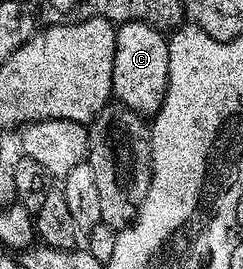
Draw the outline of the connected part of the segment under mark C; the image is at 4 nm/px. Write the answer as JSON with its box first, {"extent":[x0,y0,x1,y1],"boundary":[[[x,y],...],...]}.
{"extent":[112,21,168,119],"boundary":[[[123,21],[116,29],[116,51],[112,59],[112,97],[117,104],[150,119],[160,111],[168,91],[168,37],[163,30],[143,21]]]}

